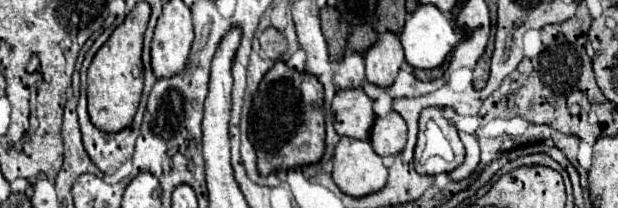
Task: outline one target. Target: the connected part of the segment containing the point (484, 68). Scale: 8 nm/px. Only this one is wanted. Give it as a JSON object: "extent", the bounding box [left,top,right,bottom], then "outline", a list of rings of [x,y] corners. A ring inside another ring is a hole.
{"extent":[474,35,494,89],"outline":[[[494,35],[490,37],[488,47],[486,47],[482,59],[474,67],[474,89],[484,89],[486,87],[486,81],[488,81],[488,75],[490,75],[490,57],[492,57],[492,51],[494,51]]]}

